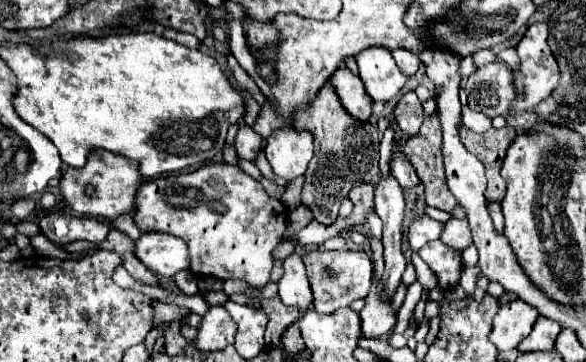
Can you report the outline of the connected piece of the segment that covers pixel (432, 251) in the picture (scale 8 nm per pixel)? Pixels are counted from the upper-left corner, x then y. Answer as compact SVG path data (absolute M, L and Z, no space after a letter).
M433 240L421 248L419 256L425 260L425 264L429 264L431 272L437 278L437 286L443 292L455 290L461 278L461 270L463 270L461 250L455 250L443 244L441 240Z

